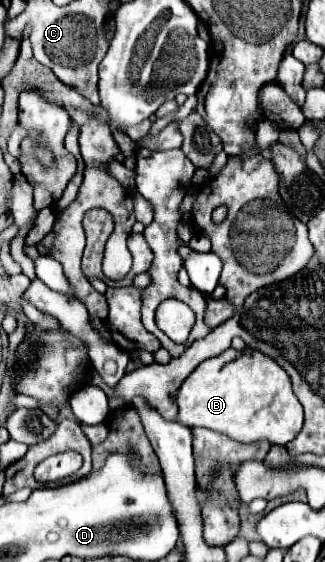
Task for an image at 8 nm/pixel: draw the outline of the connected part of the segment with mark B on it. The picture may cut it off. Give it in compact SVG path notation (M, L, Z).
M233 348L225 350L223 354L205 360L191 376L181 384L175 398L179 406L177 422L187 428L209 428L221 434L231 436L239 442L255 442L255 440L269 440L271 444L289 444L303 426L303 406L291 390L291 382L287 372L273 362L273 358L261 354L259 350L243 350L237 352Z

